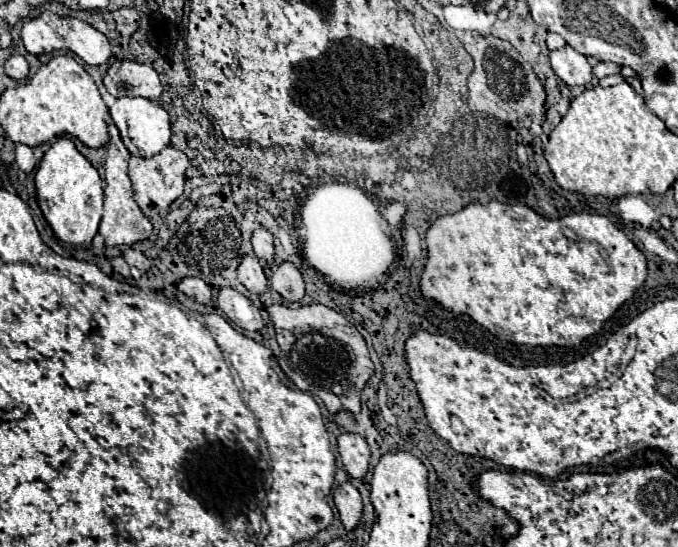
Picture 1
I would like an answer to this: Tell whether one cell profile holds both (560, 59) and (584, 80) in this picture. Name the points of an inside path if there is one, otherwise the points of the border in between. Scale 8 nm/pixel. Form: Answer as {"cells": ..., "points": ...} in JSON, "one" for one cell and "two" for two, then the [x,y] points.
{"cells":"one","points":[[570,79]]}

